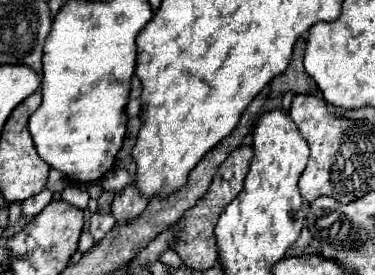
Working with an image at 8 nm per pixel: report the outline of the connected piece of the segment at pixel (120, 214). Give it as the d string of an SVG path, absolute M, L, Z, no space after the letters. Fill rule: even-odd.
M128 185L114 195L112 215L118 223L126 223L130 219L136 219L140 215L140 211L146 209L146 205L148 205L146 197L140 197L140 193L136 193L136 189L132 185Z

